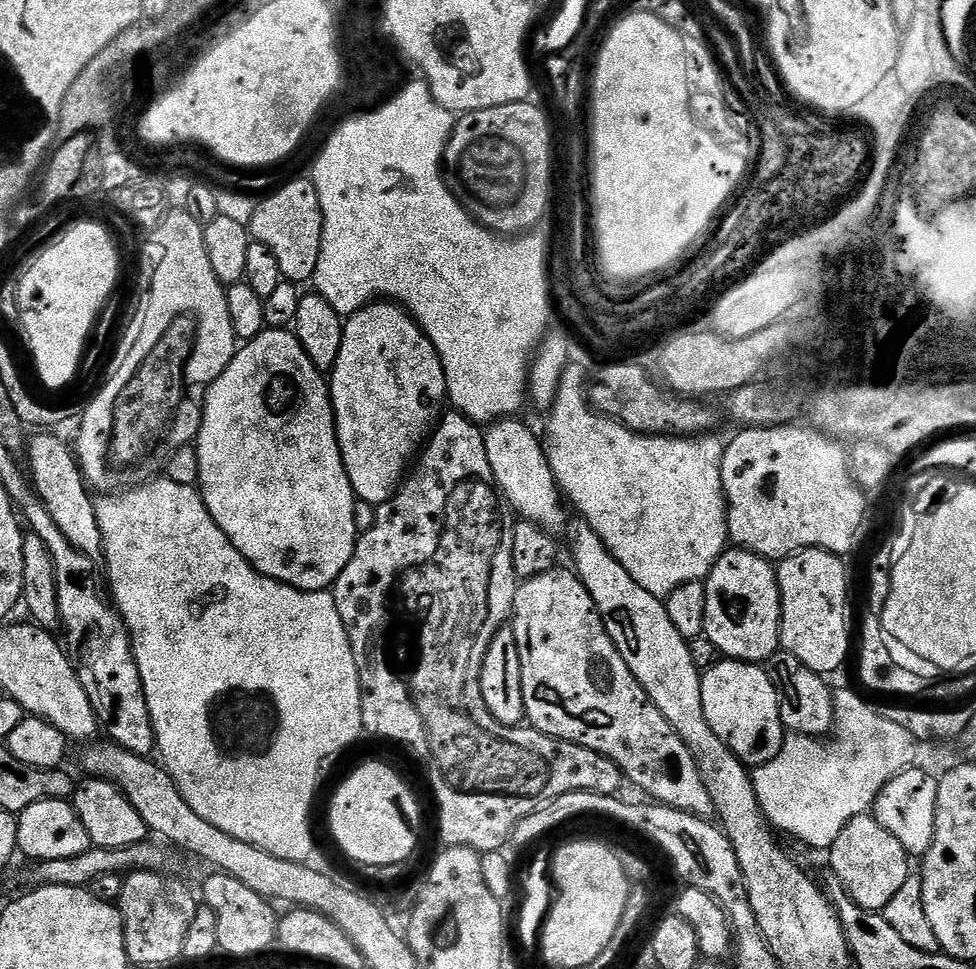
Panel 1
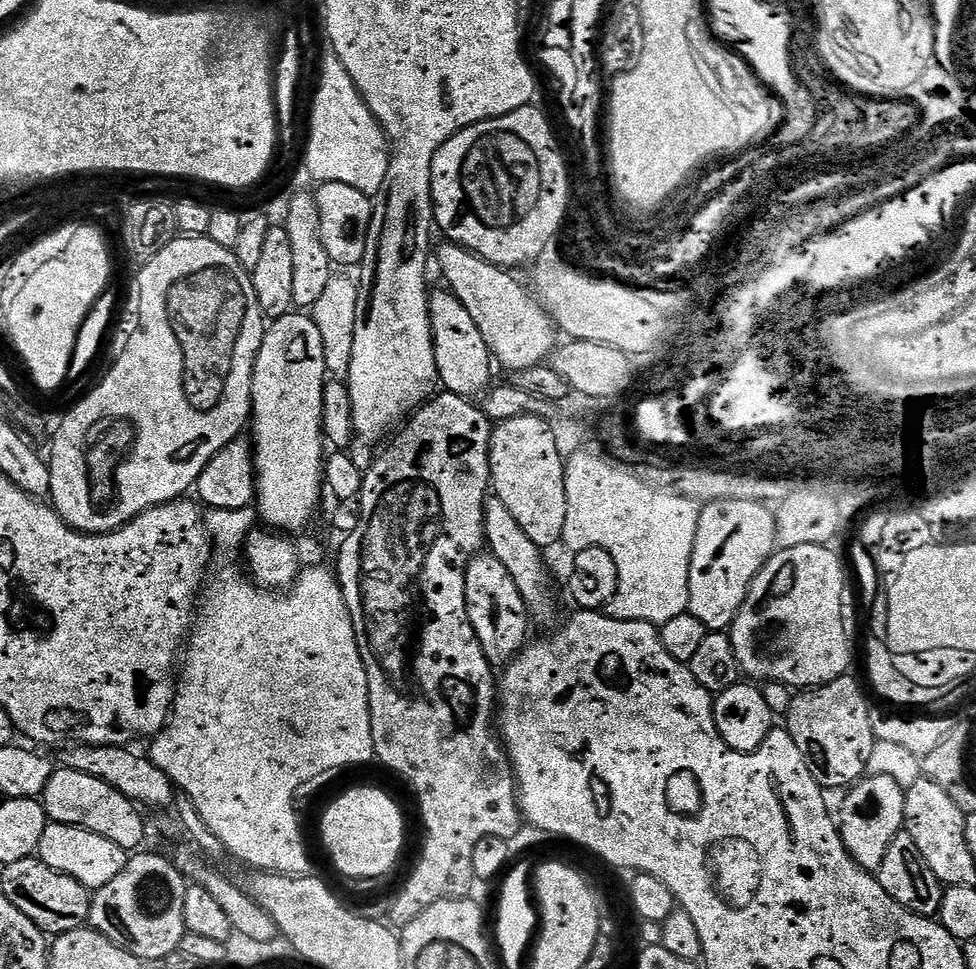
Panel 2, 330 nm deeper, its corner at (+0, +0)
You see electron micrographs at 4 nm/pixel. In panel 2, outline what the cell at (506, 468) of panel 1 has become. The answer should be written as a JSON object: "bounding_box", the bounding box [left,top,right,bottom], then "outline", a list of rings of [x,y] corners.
{"bounding_box":[428,291,494,398],"outline":[[[433,291],[428,301],[438,380],[449,392],[465,398],[476,398],[488,392],[493,383],[494,357],[488,351],[486,338],[482,338],[482,330],[474,326],[474,318],[470,318],[466,306],[458,302],[458,298],[452,291],[443,291]]]}

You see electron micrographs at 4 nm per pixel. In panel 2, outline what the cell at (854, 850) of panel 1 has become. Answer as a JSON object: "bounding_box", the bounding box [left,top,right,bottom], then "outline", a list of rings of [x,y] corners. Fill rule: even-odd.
{"bounding_box":[838,774,906,873],"outline":[[[872,774],[847,789],[844,805],[838,812],[840,837],[846,850],[867,872],[879,873],[882,862],[890,850],[890,842],[904,831],[906,814],[905,789],[894,778]],[[873,775],[873,776],[872,776]],[[872,776],[872,777],[871,777]],[[869,779],[869,780],[868,780]]]}

